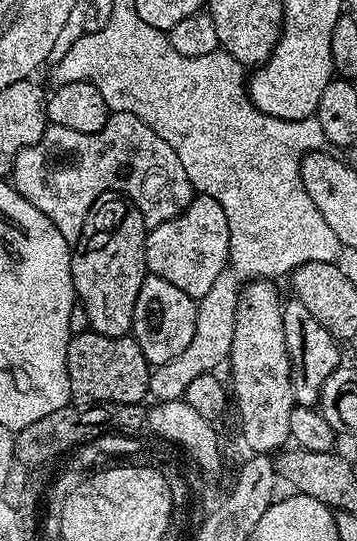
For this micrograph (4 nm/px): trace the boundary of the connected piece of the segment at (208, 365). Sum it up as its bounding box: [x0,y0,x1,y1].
[148,269,242,403]

